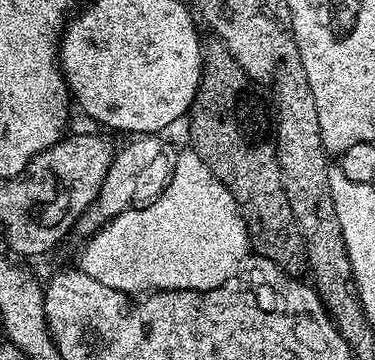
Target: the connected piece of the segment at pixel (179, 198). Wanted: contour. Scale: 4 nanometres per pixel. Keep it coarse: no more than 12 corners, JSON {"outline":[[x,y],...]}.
{"outline":[[185,150],[164,193],[111,217],[79,271],[125,294],[240,271],[236,200]]}

